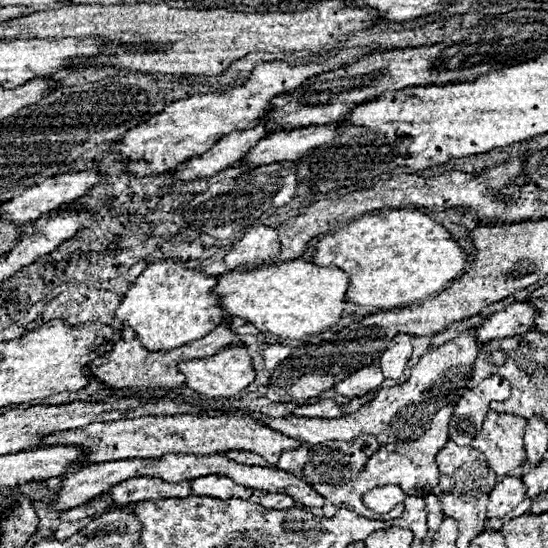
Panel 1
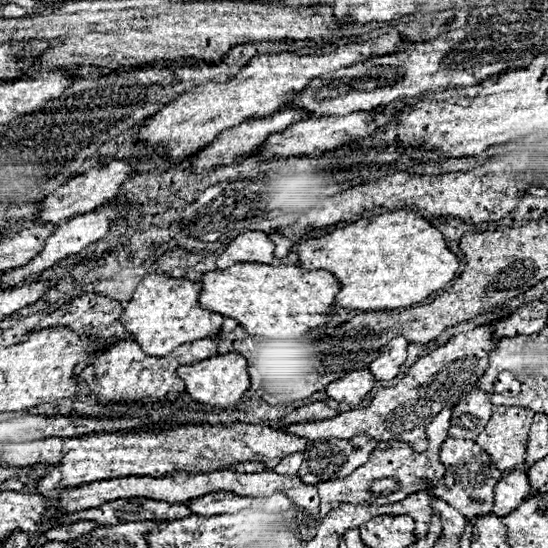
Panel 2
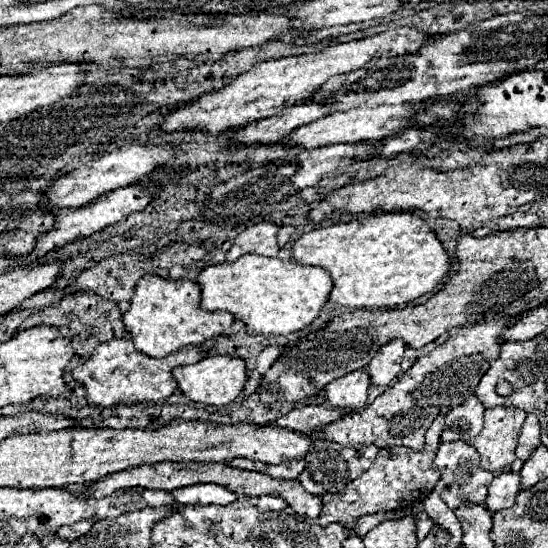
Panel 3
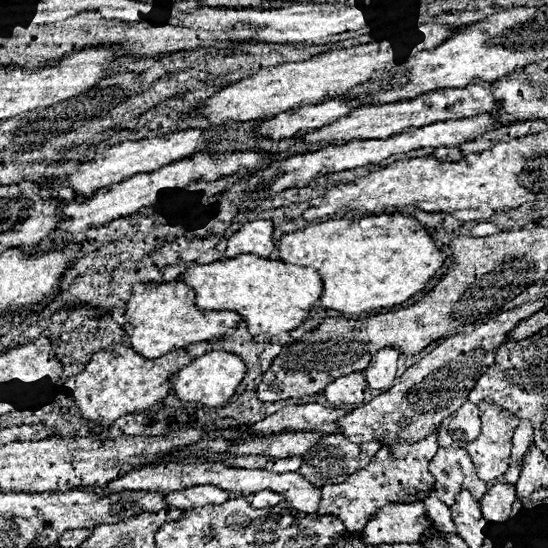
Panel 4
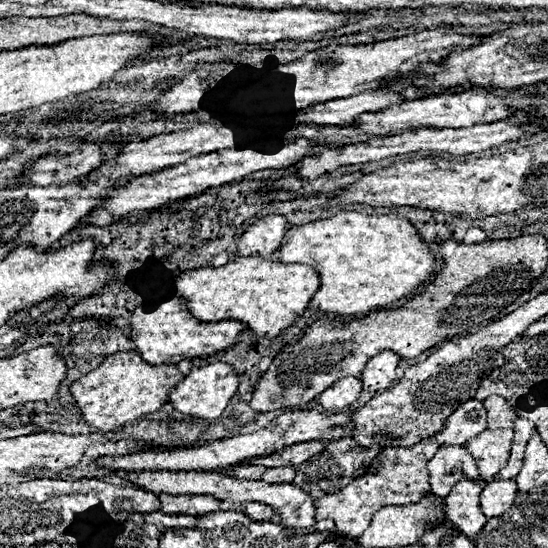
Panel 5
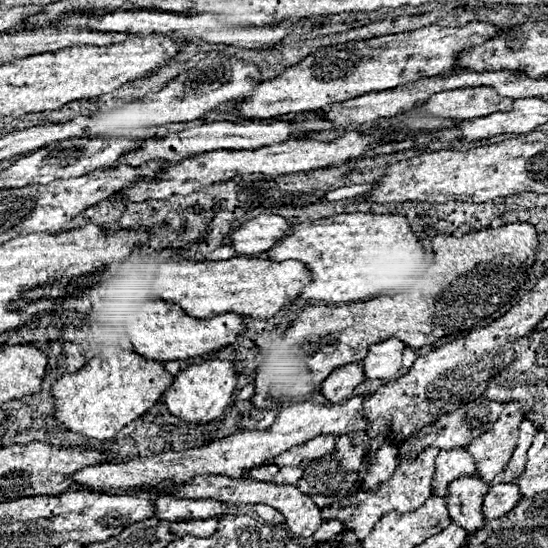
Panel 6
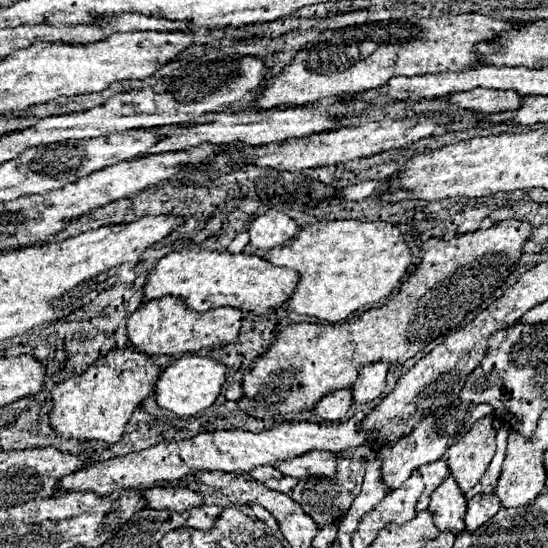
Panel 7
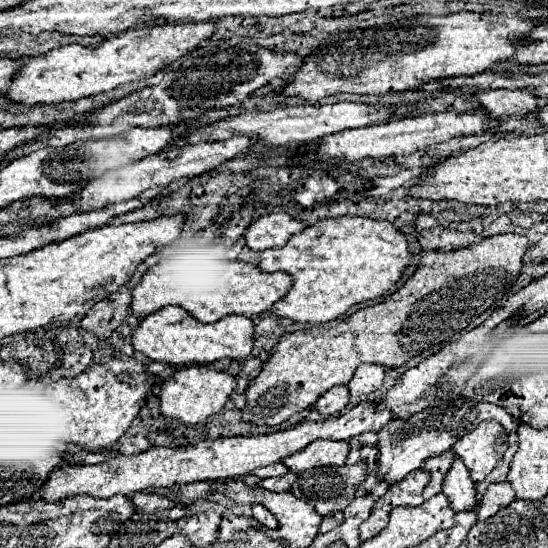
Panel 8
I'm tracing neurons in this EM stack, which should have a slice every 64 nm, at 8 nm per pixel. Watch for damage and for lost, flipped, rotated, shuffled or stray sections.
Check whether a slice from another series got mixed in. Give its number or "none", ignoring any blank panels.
none

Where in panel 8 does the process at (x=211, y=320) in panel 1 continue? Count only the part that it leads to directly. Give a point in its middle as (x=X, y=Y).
(x=172, y=335)

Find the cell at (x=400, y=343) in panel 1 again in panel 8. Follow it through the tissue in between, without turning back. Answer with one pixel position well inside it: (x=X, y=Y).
(x=369, y=378)

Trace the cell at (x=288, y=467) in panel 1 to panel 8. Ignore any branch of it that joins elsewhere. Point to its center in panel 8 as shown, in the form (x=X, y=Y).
(x=277, y=485)

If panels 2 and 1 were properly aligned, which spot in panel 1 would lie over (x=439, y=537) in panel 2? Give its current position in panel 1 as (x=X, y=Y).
(x=437, y=546)

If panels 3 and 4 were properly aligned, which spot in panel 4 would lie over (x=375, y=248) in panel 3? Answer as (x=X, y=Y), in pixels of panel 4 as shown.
(x=371, y=248)

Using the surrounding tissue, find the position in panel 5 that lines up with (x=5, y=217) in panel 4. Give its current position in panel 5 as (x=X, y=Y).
(x=6, y=220)

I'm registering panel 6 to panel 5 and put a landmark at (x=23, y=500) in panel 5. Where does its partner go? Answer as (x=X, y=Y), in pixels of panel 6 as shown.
(x=5, y=518)

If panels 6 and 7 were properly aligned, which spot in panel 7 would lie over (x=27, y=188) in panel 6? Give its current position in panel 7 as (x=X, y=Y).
(x=22, y=196)

